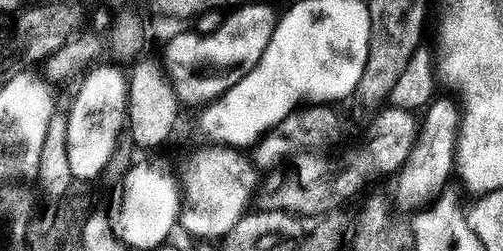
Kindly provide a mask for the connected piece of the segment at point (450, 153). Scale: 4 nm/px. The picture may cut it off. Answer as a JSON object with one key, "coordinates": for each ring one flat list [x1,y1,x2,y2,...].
{"coordinates":[[438,96,431,101,429,106,425,107,425,114,423,120,422,118,420,120,420,133,415,139,414,148,396,175,397,201,407,202,408,205,414,206,413,208,421,207,432,190,437,191,439,186,447,183,446,176,452,172,458,148,459,103,455,99,453,102,450,98]]}

